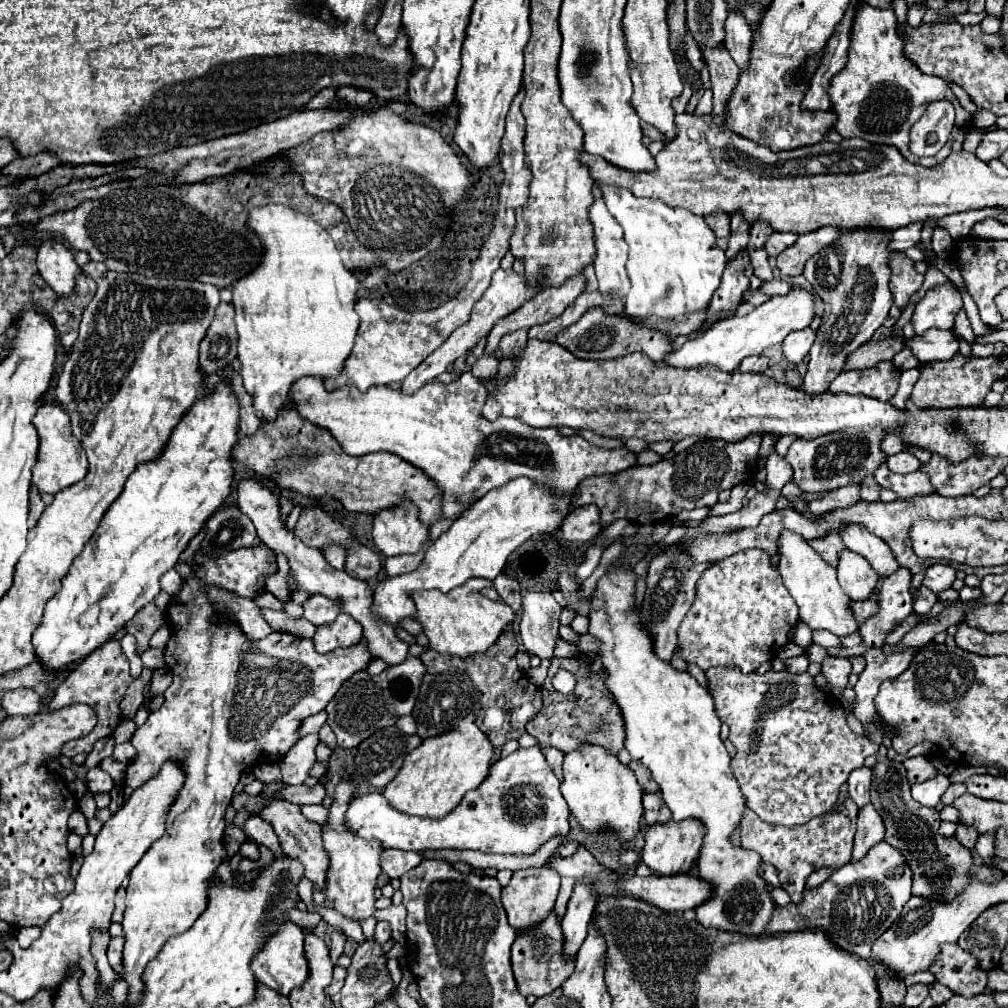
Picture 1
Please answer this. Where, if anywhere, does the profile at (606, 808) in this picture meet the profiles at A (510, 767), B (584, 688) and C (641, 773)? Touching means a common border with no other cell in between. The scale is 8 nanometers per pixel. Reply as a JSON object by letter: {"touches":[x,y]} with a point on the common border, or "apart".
{"A":{"touches":[565,800]},"B":{"touches":[592,743]},"C":{"touches":[635,777]}}

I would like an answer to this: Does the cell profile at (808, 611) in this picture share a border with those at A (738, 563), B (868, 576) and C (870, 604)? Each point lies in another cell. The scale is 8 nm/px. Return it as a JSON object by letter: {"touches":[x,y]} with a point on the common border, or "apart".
{"A":{"touches":[789,592]},"B":{"touches":[840,585]},"C":{"touches":[852,613]}}

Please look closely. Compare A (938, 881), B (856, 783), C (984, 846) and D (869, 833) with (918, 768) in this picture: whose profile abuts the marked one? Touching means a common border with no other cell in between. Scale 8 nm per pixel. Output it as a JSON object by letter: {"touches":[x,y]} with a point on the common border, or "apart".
{"A":{"touches":[905,774]},"B":"apart","C":"apart","D":"apart"}

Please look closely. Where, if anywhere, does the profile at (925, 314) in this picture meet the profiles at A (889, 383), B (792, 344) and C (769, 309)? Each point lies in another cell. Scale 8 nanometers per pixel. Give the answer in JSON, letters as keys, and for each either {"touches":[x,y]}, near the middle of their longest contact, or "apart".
{"A":"apart","B":"apart","C":"apart"}

